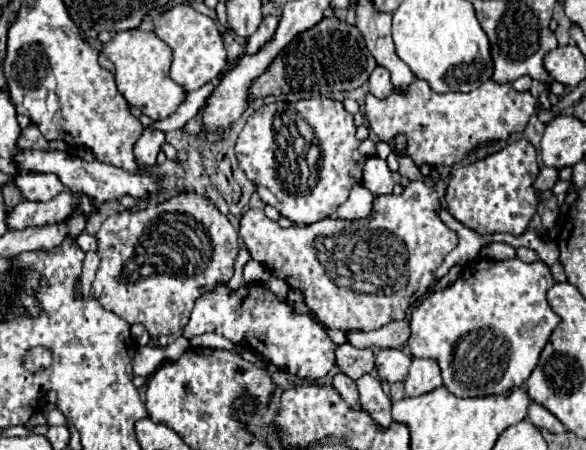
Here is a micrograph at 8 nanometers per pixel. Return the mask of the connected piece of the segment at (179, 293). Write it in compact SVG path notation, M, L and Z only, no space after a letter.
M192 190L180 192L162 204L148 206L146 210L112 214L102 224L96 238L100 268L94 278L94 298L106 294L106 310L112 310L130 324L144 324L154 338L182 330L188 324L194 302L208 290L214 290L214 286L226 284L232 278L238 256L238 232L210 198Z

